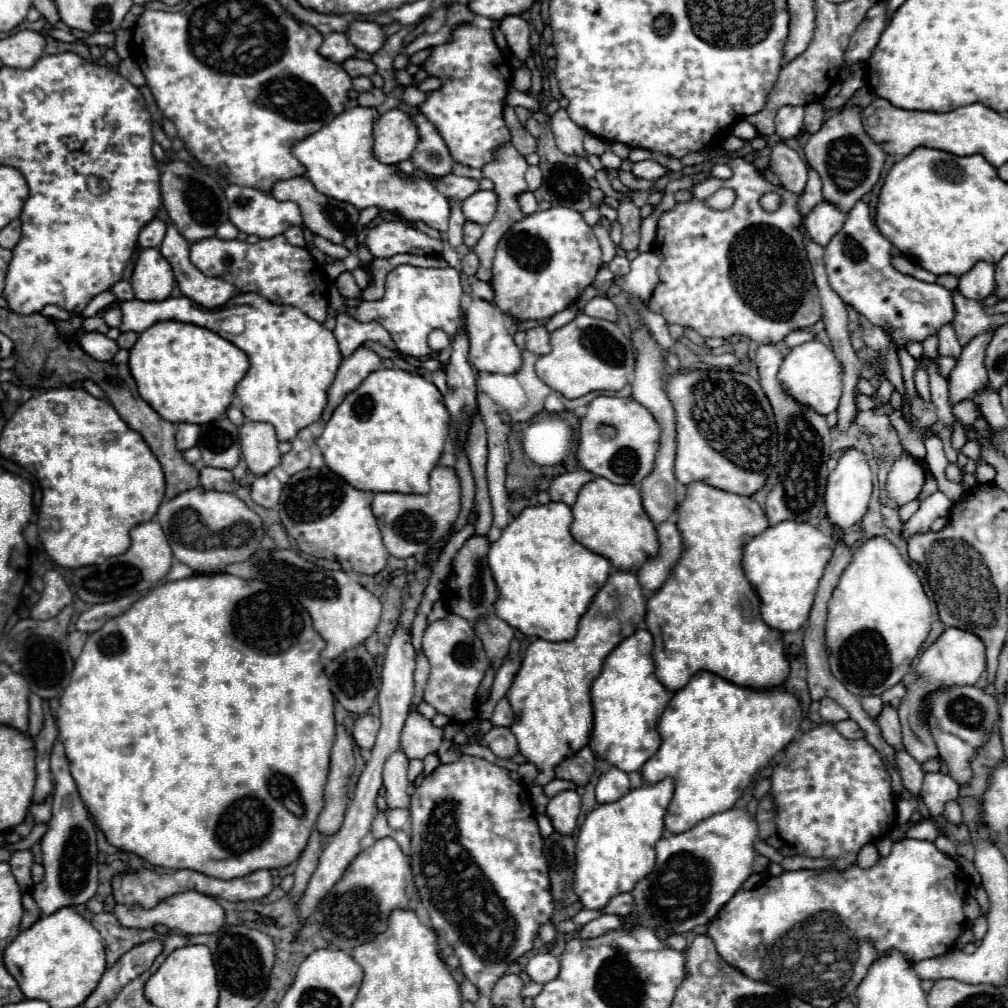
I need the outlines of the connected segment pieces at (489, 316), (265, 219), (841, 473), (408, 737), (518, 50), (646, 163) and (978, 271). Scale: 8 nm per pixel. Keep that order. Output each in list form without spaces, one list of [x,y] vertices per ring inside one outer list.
[[[473,298],[465,310],[465,330],[469,336],[469,362],[479,372],[501,372],[501,374],[513,374],[521,366],[521,350],[515,346],[513,336],[507,330],[507,320],[501,310],[497,310],[495,304]]]
[[[229,184],[225,188],[225,196],[229,200],[229,220],[245,234],[255,234],[259,238],[273,238],[283,234],[289,226],[301,226],[301,212],[295,202],[279,202],[261,190],[241,188]]]
[[[845,450],[837,468],[829,474],[829,480],[827,480],[825,508],[827,508],[829,524],[837,530],[847,530],[853,524],[861,522],[863,516],[867,514],[867,508],[869,508],[871,488],[873,488],[871,470],[869,470],[869,464],[867,464],[865,456],[859,450]]]
[[[411,706],[409,718],[401,732],[401,748],[409,760],[425,758],[427,754],[435,754],[443,742],[443,728],[433,726],[429,718],[425,718],[417,706]]]
[[[505,16],[501,22],[499,22],[499,28],[501,32],[505,34],[507,38],[507,44],[511,48],[511,52],[525,60],[527,54],[529,54],[529,34],[531,34],[531,28],[527,24],[527,20],[523,20],[521,16]]]
[[[643,160],[643,162],[633,162],[631,164],[631,172],[637,178],[645,178],[645,180],[656,180],[664,175],[664,167],[655,165],[655,160]]]
[[[977,262],[977,266],[973,266],[973,270],[969,270],[969,274],[963,274],[959,278],[959,292],[965,298],[971,300],[979,300],[983,302],[987,296],[993,294],[995,290],[995,266],[987,264],[987,262]]]

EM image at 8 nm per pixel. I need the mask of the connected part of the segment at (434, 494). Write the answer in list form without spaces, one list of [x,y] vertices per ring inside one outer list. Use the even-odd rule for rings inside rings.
[[[435,466],[429,478],[429,494],[419,496],[419,494],[397,494],[397,492],[379,492],[373,496],[373,514],[379,522],[379,530],[383,534],[383,544],[389,554],[395,558],[409,558],[423,554],[429,546],[439,542],[451,524],[457,520],[459,514],[459,478],[455,470]]]

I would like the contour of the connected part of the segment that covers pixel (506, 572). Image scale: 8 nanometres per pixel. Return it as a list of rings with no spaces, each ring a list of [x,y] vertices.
[[[549,502],[545,506],[525,508],[489,548],[489,568],[499,588],[499,600],[495,602],[495,614],[523,632],[525,636],[537,636],[551,642],[571,640],[577,630],[579,618],[589,608],[593,596],[609,578],[611,562],[585,546],[581,546],[569,532],[571,508],[563,502]]]

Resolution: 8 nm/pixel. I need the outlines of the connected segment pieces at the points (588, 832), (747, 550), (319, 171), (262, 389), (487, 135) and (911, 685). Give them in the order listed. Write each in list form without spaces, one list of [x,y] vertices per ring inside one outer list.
[[[663,778],[657,784],[645,784],[629,790],[615,802],[599,804],[587,814],[577,836],[575,892],[589,910],[603,908],[613,896],[631,892],[655,866],[655,844],[665,832],[665,812],[673,798],[675,780]]]
[[[779,522],[743,548],[743,572],[761,600],[761,618],[779,632],[799,630],[811,612],[813,598],[837,542],[805,522]]]
[[[347,108],[321,130],[297,142],[291,148],[291,154],[305,166],[305,176],[321,194],[337,198],[341,202],[349,202],[357,210],[363,210],[367,206],[379,206],[381,210],[399,212],[409,222],[423,220],[431,228],[447,232],[447,222],[451,216],[449,200],[439,194],[427,178],[405,178],[395,166],[381,164],[373,158],[373,122],[373,108]]]
[[[109,290],[93,298],[85,307],[84,317],[95,316],[110,304],[121,306],[123,324],[121,332],[143,332],[151,324],[161,320],[177,320],[195,324],[217,332],[225,340],[233,342],[249,358],[249,370],[237,384],[235,396],[241,400],[241,410],[247,420],[265,420],[275,426],[279,442],[293,442],[299,430],[317,422],[327,402],[327,390],[341,364],[341,354],[333,332],[323,324],[301,314],[297,308],[271,304],[259,294],[237,294],[225,306],[205,310],[185,296],[167,298],[161,302],[129,300],[119,302]]]
[[[467,22],[459,24],[457,28],[453,28],[449,42],[431,48],[431,54],[421,64],[421,68],[429,76],[439,78],[441,88],[427,92],[427,100],[419,106],[419,110],[439,130],[453,160],[459,164],[471,166],[471,168],[483,168],[485,164],[493,162],[495,152],[511,140],[509,128],[505,126],[505,120],[503,120],[503,108],[505,108],[503,102],[505,102],[507,90],[511,86],[511,78],[513,78],[511,64],[503,56],[503,52],[497,48],[495,38],[493,38],[493,30],[491,28],[483,30],[483,28],[477,28],[475,24],[467,24]]]
[[[945,628],[945,632],[921,654],[915,670],[905,676],[907,694],[899,706],[899,718],[903,728],[903,744],[905,752],[909,752],[917,762],[925,762],[937,756],[937,746],[927,728],[927,714],[925,714],[925,696],[931,694],[939,686],[955,686],[955,684],[977,684],[981,674],[985,672],[985,644],[979,636],[959,628]]]

